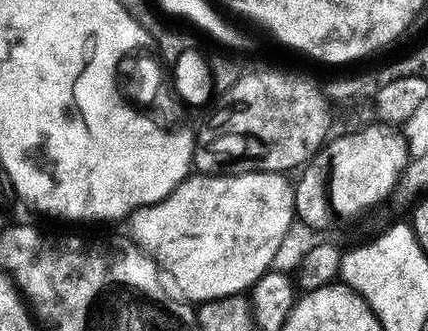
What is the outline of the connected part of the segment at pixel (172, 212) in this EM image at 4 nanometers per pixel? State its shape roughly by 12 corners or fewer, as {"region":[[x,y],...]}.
{"region":[[279,172],[190,174],[128,235],[186,301],[248,293],[295,221]]}

